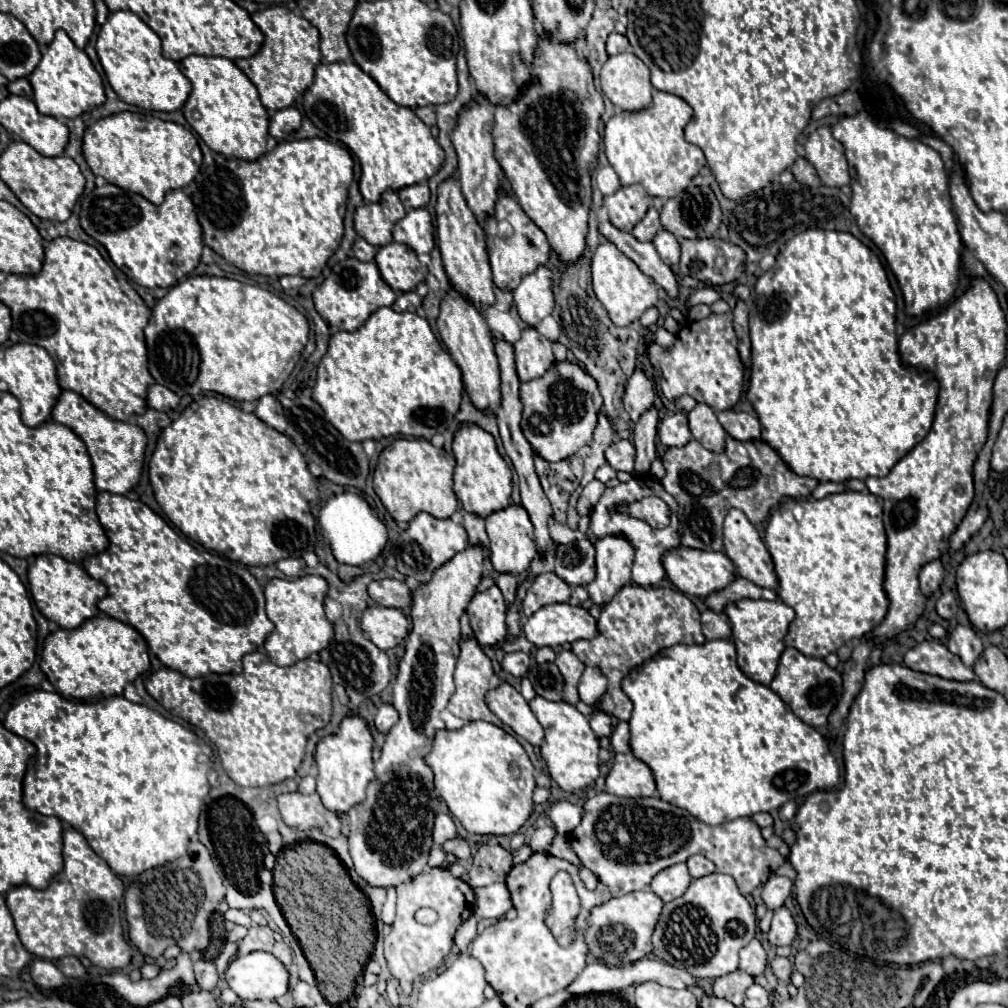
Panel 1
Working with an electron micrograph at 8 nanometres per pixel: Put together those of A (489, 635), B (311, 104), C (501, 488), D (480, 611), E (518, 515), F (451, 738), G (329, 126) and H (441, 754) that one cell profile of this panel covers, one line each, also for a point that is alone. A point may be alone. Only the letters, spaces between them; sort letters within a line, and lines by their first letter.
A D
B G
C
E
F H

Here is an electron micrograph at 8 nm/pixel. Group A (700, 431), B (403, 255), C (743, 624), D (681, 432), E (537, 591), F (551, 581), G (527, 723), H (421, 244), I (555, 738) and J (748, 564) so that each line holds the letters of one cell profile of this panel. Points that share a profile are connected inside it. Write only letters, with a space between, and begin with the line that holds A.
A
B
C
D
E F
G
H
I
J

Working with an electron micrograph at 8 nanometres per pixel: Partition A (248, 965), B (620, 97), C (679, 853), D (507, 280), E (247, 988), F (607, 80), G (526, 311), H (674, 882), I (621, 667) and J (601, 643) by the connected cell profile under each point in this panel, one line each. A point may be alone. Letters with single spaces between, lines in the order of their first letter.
A E
B F
C
D
G
H
I J

